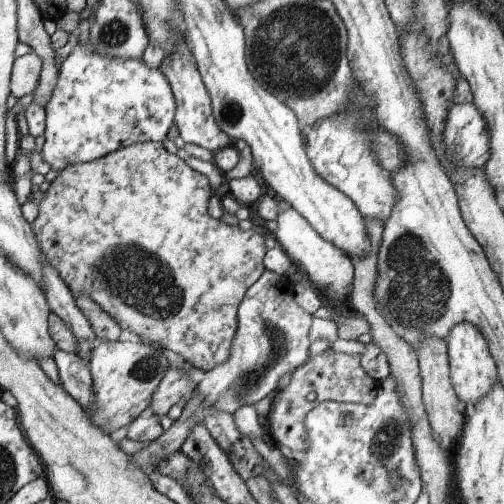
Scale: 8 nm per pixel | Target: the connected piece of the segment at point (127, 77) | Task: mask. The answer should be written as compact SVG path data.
M88 42L86 46L76 45L71 54L62 61L57 85L45 106L46 122L43 136L43 151L33 163L34 169L16 178L14 190L20 204L30 195L31 178L36 170L51 169L57 173L74 163L87 163L122 147L146 141L164 141L168 130L175 122L175 96L169 79L157 67L150 67L142 59L122 59L100 55Z

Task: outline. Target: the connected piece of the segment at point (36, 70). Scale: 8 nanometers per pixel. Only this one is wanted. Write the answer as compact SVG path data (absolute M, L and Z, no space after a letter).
M37 52L15 59L10 81L12 100L21 99L34 90L36 82L41 77L42 65L42 59Z

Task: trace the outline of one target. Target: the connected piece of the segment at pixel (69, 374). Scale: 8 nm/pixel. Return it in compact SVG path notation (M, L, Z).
M55 349L53 358L59 370L64 390L84 409L94 400L93 378L89 365L76 353Z

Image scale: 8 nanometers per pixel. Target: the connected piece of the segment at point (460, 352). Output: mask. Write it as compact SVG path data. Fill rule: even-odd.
M470 323L457 324L447 336L450 378L462 403L474 408L499 382L497 364L482 333Z

